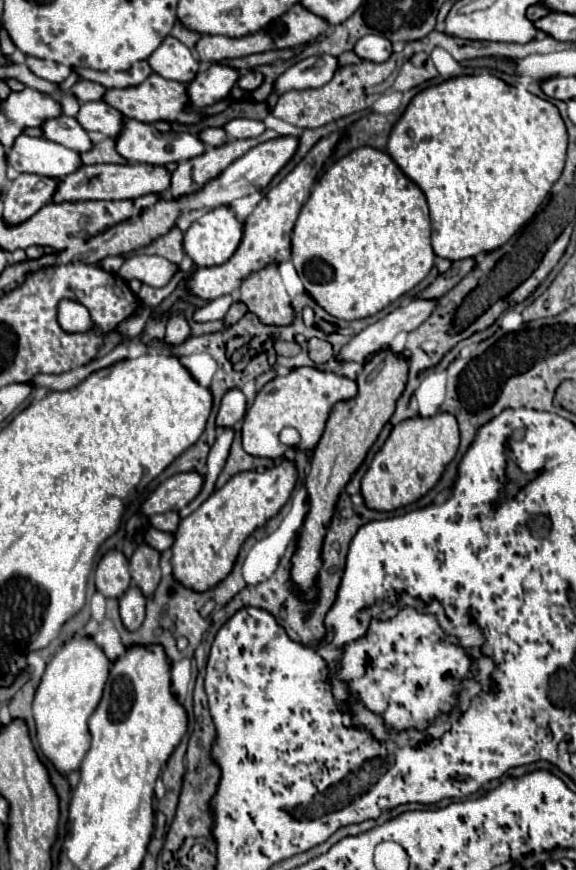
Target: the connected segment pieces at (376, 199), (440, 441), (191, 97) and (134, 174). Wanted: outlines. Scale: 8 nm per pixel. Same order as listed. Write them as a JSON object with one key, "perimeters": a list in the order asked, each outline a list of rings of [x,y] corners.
{"perimeters":[[[[362,147],[338,159],[312,187],[292,231],[292,263],[312,299],[338,319],[362,319],[376,315],[400,295],[414,289],[432,269],[430,217],[426,197],[396,167],[390,155]]],[[[450,413],[434,417],[412,417],[392,427],[388,441],[372,459],[366,475],[362,477],[362,497],[370,509],[392,511],[420,499],[436,485],[444,467],[458,451],[458,423]]],[[[212,63],[208,67],[202,67],[194,81],[186,85],[186,95],[188,95],[188,105],[192,109],[204,109],[208,105],[218,103],[224,99],[232,85],[236,83],[238,73],[236,69],[222,65],[222,63]]],[[[102,163],[102,165],[82,165],[78,173],[64,177],[58,183],[54,201],[88,201],[88,199],[136,199],[148,193],[164,195],[170,189],[170,171],[162,165],[138,165],[138,163]]]]}

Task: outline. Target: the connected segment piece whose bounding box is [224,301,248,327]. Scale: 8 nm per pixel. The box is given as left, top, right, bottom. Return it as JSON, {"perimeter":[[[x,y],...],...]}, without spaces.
{"perimeter":[[[234,301],[234,303],[232,303],[232,307],[228,309],[226,317],[224,317],[224,327],[228,327],[228,325],[236,323],[236,321],[246,313],[246,311],[248,311],[248,309],[246,309],[246,305],[242,305],[242,301]]]}

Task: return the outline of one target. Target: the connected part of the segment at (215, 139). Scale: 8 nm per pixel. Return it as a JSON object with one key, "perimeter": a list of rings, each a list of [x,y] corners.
{"perimeter":[[[214,127],[202,129],[198,137],[202,137],[202,141],[206,141],[206,147],[218,147],[218,145],[222,145],[226,141],[224,129],[214,129]]]}

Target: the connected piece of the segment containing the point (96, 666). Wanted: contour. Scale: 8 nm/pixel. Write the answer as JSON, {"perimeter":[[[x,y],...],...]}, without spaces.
{"perimeter":[[[84,635],[76,641],[66,641],[62,649],[54,653],[40,679],[32,703],[38,741],[44,755],[64,775],[78,769],[86,751],[90,749],[90,733],[86,721],[102,697],[102,689],[108,679],[108,669],[110,661],[104,655],[102,647],[96,645],[92,637]]]}

